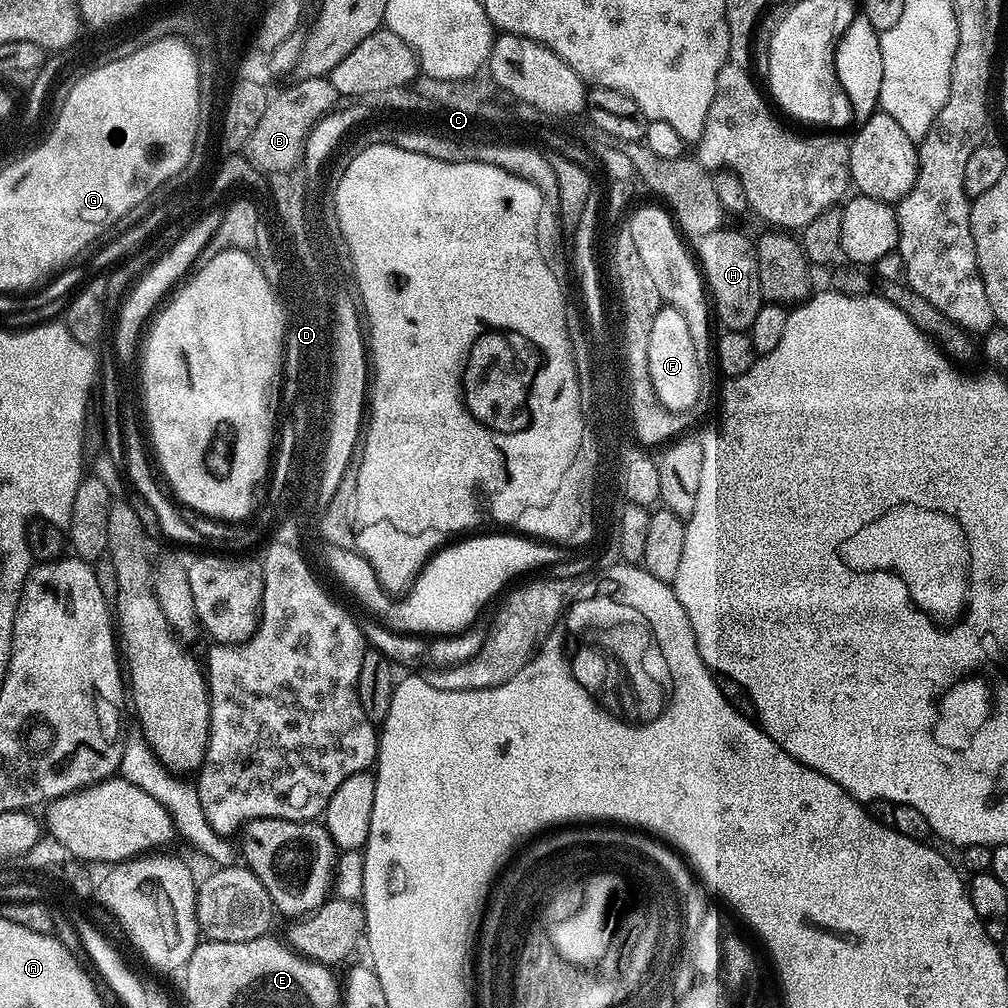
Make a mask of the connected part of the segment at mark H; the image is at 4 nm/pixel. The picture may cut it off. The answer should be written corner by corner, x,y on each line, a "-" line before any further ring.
717,230
699,237
698,267
704,278
715,319
720,319
727,331
748,332
762,303
756,245
740,232
724,231

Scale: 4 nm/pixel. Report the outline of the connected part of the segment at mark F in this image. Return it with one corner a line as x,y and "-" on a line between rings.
661,306
658,310
654,326
650,326
648,365
650,382
654,382
654,394
658,394
658,402
662,402
662,406
671,412
691,413
702,390
702,378
698,370
698,354
694,354
694,341
690,339
690,329
686,327
686,318
682,318
678,309

